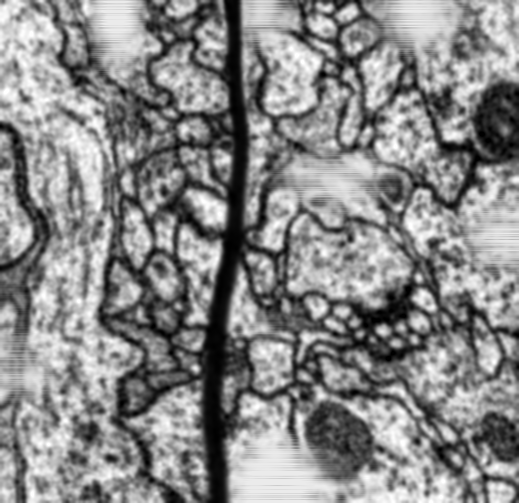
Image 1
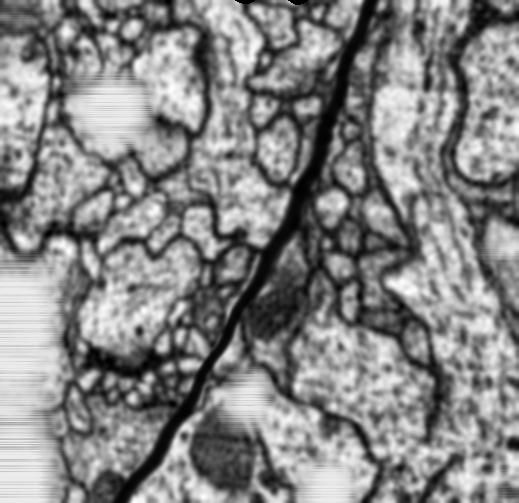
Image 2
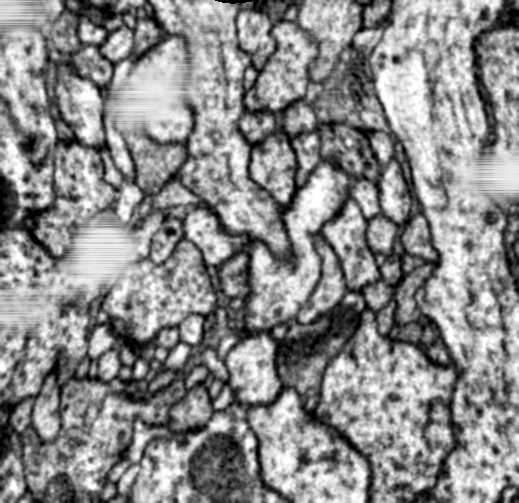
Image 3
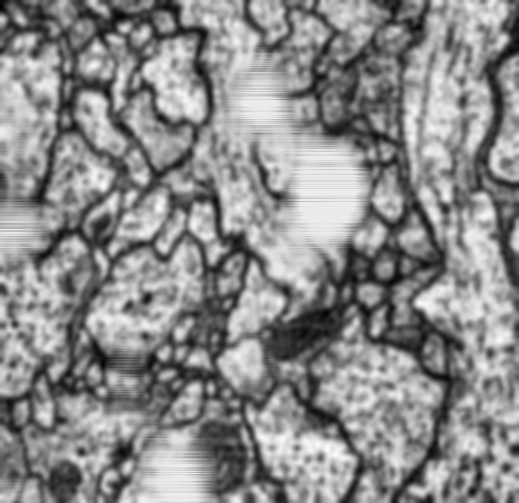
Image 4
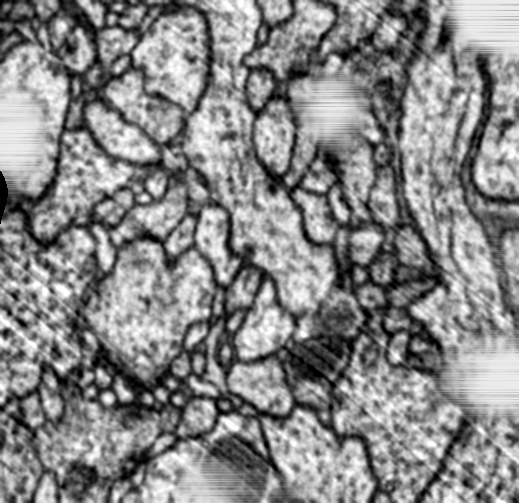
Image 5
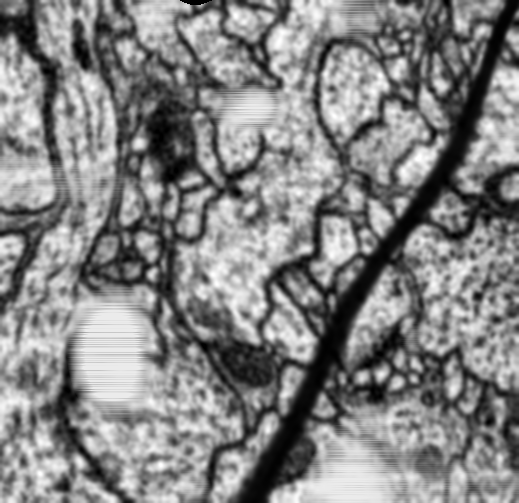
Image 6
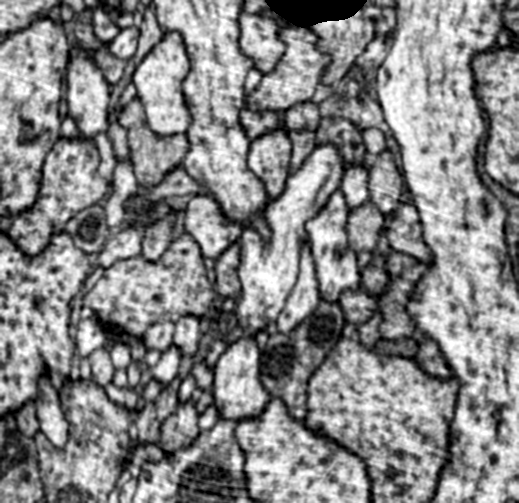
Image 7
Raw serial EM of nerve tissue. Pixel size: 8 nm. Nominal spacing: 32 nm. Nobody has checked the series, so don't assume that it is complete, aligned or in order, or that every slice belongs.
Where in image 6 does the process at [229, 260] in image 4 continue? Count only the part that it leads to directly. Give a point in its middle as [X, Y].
[300, 287]

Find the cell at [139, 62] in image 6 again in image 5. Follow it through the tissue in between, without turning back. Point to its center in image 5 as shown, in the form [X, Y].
[393, 27]

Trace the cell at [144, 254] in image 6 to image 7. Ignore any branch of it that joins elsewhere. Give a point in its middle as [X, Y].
[363, 225]

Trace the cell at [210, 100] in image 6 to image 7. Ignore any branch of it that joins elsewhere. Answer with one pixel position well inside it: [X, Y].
[305, 115]

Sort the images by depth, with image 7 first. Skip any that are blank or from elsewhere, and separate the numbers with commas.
7, 3, 1, 4, 2, 5, 6

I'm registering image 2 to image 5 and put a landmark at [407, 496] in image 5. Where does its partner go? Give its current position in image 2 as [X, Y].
[416, 482]

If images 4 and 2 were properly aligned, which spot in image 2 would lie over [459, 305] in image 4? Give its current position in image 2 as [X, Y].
[432, 291]

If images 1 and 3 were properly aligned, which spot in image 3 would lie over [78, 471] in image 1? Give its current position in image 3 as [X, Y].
[509, 419]

